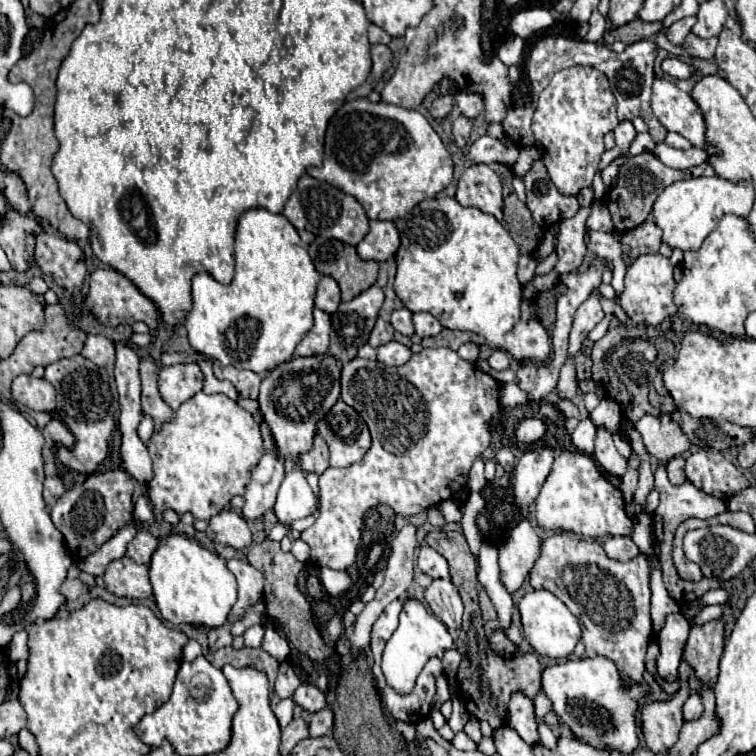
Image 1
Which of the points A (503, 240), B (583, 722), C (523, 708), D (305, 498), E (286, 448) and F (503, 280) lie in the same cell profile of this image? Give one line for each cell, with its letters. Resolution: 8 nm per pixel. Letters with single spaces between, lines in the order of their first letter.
A F
B
C
D
E

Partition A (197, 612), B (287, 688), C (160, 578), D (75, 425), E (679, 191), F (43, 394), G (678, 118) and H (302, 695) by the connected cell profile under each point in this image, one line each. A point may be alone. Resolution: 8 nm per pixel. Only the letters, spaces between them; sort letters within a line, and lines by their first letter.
A C
B
D
E
F
G
H

